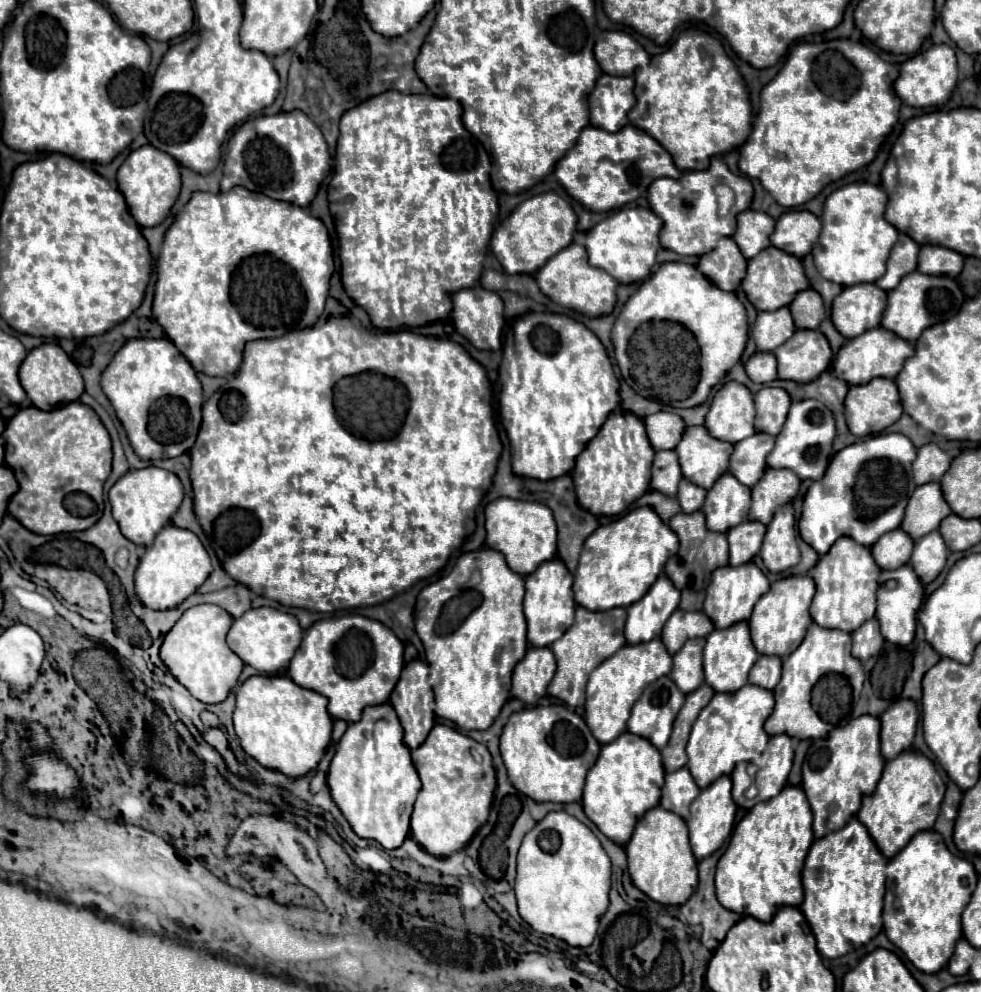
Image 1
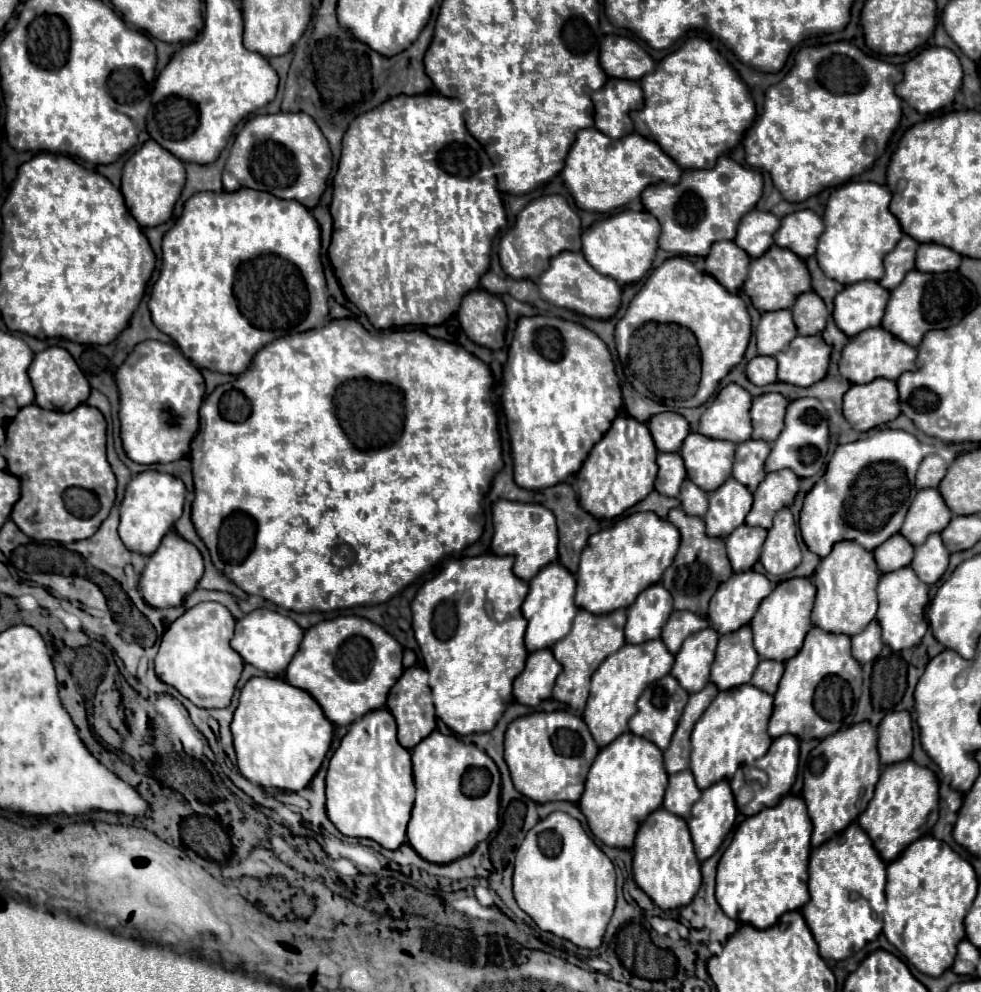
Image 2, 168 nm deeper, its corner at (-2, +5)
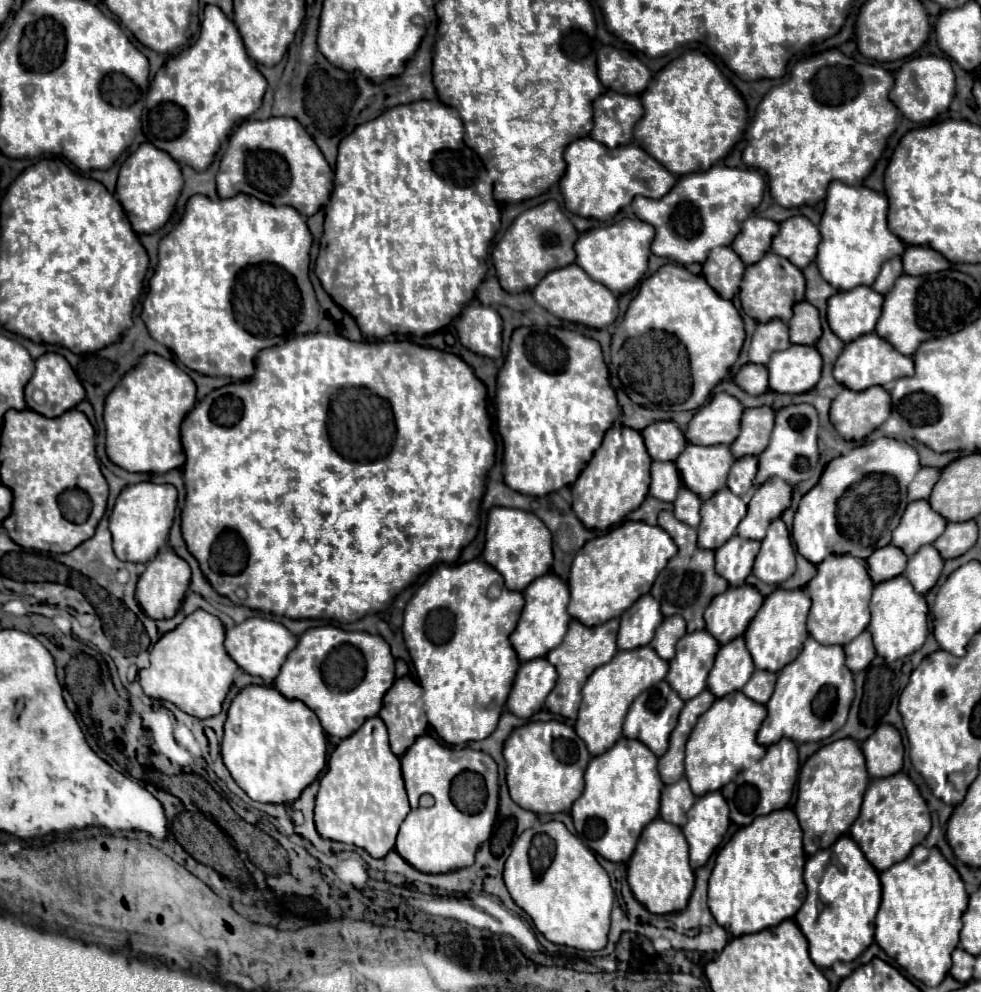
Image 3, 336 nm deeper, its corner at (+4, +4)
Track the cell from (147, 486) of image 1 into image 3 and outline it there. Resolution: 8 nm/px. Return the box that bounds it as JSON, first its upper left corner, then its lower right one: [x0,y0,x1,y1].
[109,482,177,562]

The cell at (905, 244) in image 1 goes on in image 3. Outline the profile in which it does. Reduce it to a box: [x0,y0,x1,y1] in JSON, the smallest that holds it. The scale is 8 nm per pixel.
[873,256,903,294]

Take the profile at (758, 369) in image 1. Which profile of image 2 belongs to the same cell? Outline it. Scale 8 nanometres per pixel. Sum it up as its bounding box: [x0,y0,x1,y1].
[747,355,777,385]

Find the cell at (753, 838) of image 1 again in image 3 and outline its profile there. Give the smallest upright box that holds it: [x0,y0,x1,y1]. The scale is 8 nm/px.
[709,808,807,936]

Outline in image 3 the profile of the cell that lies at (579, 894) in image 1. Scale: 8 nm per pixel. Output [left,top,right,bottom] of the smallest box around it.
[503,822,613,950]

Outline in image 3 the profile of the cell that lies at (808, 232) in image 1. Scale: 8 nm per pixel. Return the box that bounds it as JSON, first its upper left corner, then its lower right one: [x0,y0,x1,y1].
[771,216,819,268]

